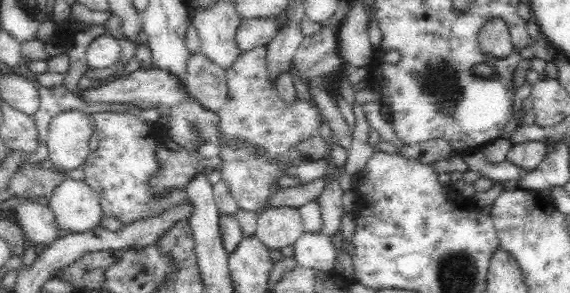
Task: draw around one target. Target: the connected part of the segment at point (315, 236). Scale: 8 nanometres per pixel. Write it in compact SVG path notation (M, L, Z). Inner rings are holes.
M304 231L293 244L293 251L297 266L323 272L333 271L337 254L331 244L331 238L320 231Z

